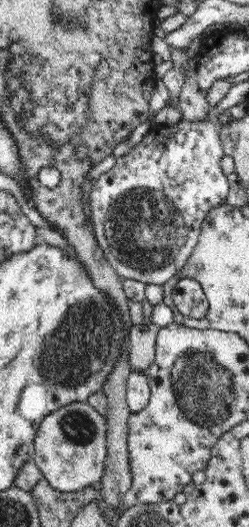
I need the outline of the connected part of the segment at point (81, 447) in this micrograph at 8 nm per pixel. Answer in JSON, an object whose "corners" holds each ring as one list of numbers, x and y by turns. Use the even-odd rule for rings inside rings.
{"corners":[[73,402,46,416,34,438,32,460,49,484,60,492,97,487,104,473,107,454,106,417,88,402]]}

